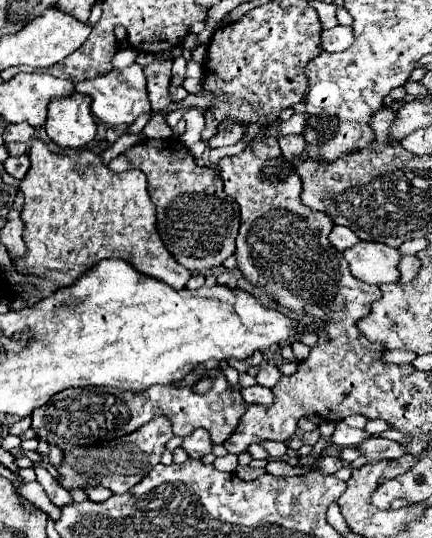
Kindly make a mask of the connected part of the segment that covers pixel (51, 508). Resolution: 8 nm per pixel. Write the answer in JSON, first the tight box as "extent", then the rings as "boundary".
{"extent":[17,478,59,520],"boundary":[[[17,478],[17,482],[19,482],[19,486],[21,486],[21,494],[23,494],[25,498],[29,498],[35,506],[39,506],[39,508],[41,508],[45,514],[49,514],[53,520],[59,518],[59,510],[57,510],[57,506],[51,504],[51,500],[47,500],[45,490],[39,486],[39,482],[29,482],[29,484],[25,484],[21,478]]]}

